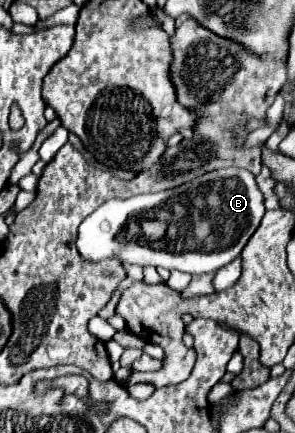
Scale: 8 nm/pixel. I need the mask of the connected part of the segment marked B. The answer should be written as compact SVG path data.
M224 168L198 176L192 182L186 182L166 192L144 194L126 200L110 200L102 204L80 224L80 236L76 246L86 260L118 258L124 264L154 268L162 266L166 270L206 274L216 272L222 266L230 264L234 258L238 258L250 236L260 226L264 210L264 194L258 190L254 176L250 172L244 172L242 168Z

